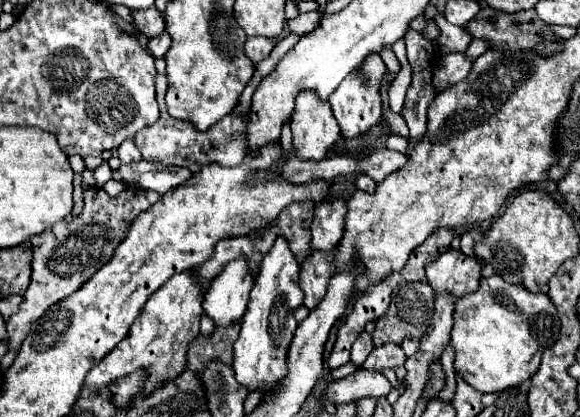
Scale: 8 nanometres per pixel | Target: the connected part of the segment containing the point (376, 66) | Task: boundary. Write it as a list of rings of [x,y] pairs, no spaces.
[[[373,54],[373,58],[365,58],[365,62],[361,64],[361,70],[355,70],[349,78],[345,78],[345,82],[339,84],[339,88],[329,96],[333,114],[339,122],[341,128],[341,136],[343,138],[355,138],[365,134],[373,124],[377,124],[381,120],[381,82],[387,74],[387,68],[381,60],[379,54]]]

